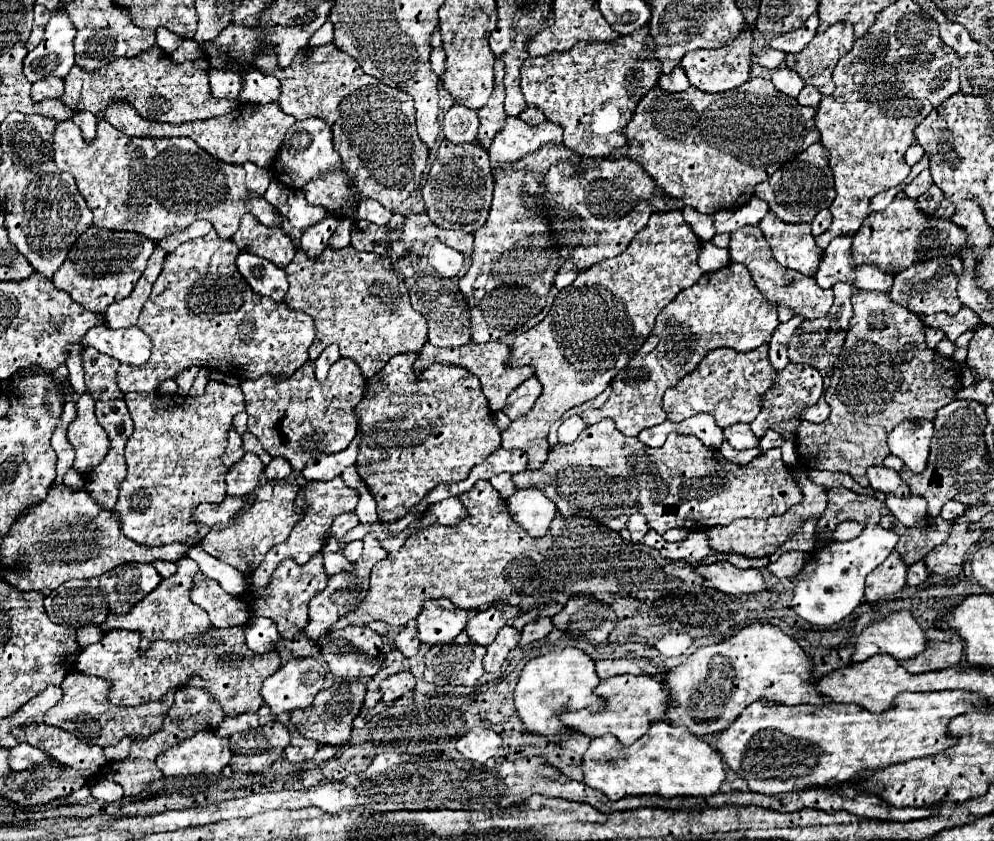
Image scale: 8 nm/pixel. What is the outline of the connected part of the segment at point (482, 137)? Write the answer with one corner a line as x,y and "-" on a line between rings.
495,61
495,89
491,99
485,107
477,111
479,117
479,131
477,131
477,143
489,151
495,135
503,129
503,123
507,119
507,113
503,109
503,61

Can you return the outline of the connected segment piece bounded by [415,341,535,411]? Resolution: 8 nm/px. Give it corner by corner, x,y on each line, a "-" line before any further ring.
489,341
489,343
481,343
481,345
467,343
463,347
449,347
449,349
439,349
439,347
433,347
431,343
425,343
419,357
417,357
417,361
415,361
415,373
423,371
431,363
453,363
453,365
465,367
467,371
471,371
473,375
479,377
481,391
487,397
489,407
493,407
495,411
501,411
505,407
505,403
507,403
509,393
515,387
519,387
523,381
533,377
533,373
535,373
535,369
529,367
529,365
509,367
509,353
511,353
511,347
501,343
501,341

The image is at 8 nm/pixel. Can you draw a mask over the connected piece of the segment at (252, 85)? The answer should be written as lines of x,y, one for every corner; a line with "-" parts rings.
251,69
243,75
243,87
239,93
239,101
253,101
253,103
275,103
279,91
279,79
261,75
261,71

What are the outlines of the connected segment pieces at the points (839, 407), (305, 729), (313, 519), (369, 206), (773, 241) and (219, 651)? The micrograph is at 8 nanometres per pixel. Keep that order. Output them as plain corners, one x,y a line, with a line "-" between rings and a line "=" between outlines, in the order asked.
859,291
851,295
853,317
849,321
849,331
841,349
839,359
833,365
831,383
825,391
825,401
831,407
831,415
825,423
814,424
801,421
795,431
795,449
799,463
805,469
825,469
837,473
849,473
859,485
869,485
865,471
871,465
881,465
889,455
887,435
905,419
935,419
937,409
951,403
961,385
961,365
951,357
939,355
925,343
923,321
891,301
889,293
883,291
=
341,681
333,683
329,689
317,693
313,705
309,709
295,709
291,713
291,721
297,731
307,737
315,739
321,745
345,745
351,737
353,719
359,715
365,697
365,683
363,681
=
335,477
333,481
309,481
307,485
301,487
301,493
297,497
295,503
299,503
299,507
307,507
305,511
305,517
295,525
295,529
291,531
289,539
285,543
279,543
275,547
269,549
269,553
265,555
263,563
255,569
255,573
251,575
251,581
249,581
249,587
255,587
255,589
261,589
261,587
267,587
269,581
271,581
271,573
277,569
277,565
283,561
283,559
293,559
295,563
299,565
305,565
315,553
321,551
321,547
325,545
327,541
327,531
333,523
333,519
341,513
347,513
347,511
353,511
355,505
357,505
357,499
359,495
349,489
341,477
=
363,199
363,203
359,203
359,213
355,215
357,221
365,219
369,223
375,223
375,225
387,225
391,221
391,211
383,209
381,203
375,203
375,201
369,201
369,199
=
767,213
759,223
767,243
771,245
773,257
789,269
795,269
803,275
813,275
821,263
819,249
815,247
815,237
811,235
811,225
789,225
775,215
=
231,627
231,629
221,629
221,637
217,645
203,645
203,647
191,647
187,643
179,643
175,649
175,643
171,641
155,641
147,653
139,653
140,633
131,631
111,631
107,633
99,643
89,645
83,649
83,653
77,659
77,671
85,675
99,675
111,683
109,689
109,703
113,705
125,705
125,707
135,707
143,701
159,701
169,689
179,689
181,685
193,685
199,689
207,689
215,699
221,703
225,715
241,715
241,713
255,713
263,705
263,699
259,695
261,683
273,675
281,667
279,653
275,649
265,651
265,653
253,653
247,643
245,643
245,627

